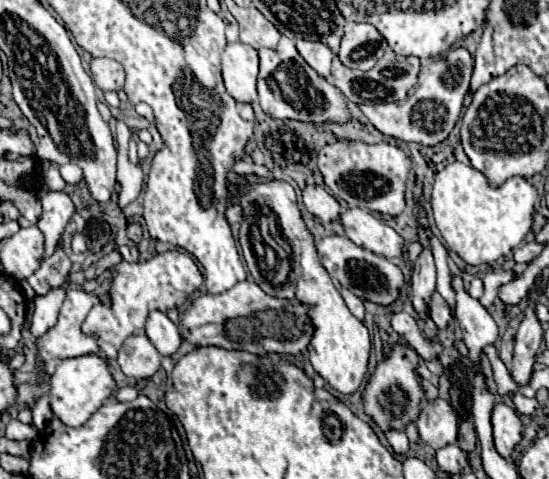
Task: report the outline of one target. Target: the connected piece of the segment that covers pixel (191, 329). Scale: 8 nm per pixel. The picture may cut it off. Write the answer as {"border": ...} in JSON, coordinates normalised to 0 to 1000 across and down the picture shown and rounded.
{"border":[[[439,587],[432,591],[424,603],[399,612],[399,616],[384,616],[384,612],[370,612],[352,620],[344,645],[326,649],[326,645],[308,645],[304,662],[326,683],[330,704],[355,720],[355,724],[403,724],[413,733],[454,733],[461,741],[490,741],[490,737],[505,737],[505,741],[519,741],[519,745],[548,745],[574,695],[574,683],[566,674],[563,662],[563,637],[556,637],[545,624],[505,624],[486,616],[464,587]]]}

